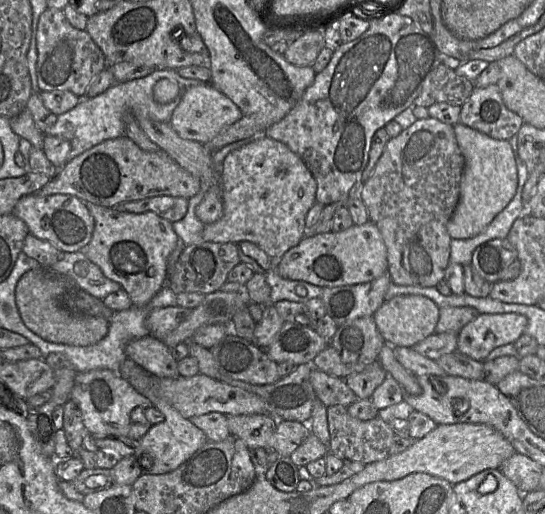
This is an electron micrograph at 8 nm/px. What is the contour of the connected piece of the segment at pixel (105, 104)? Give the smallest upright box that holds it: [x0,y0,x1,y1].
[43,70,206,160]

